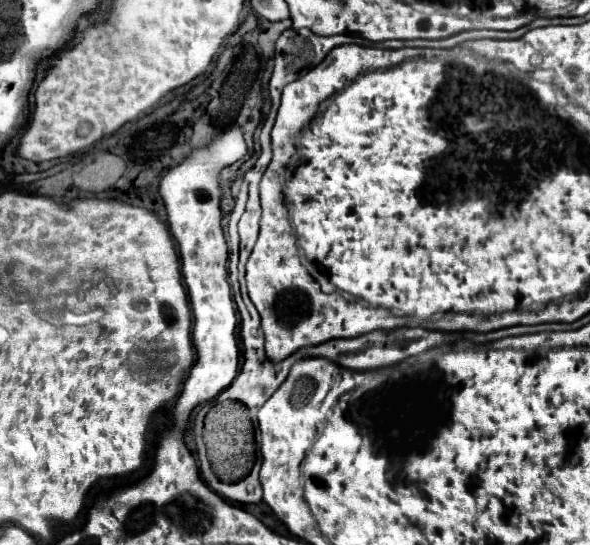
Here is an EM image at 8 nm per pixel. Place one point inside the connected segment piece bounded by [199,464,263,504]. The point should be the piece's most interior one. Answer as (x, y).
(248, 491)

